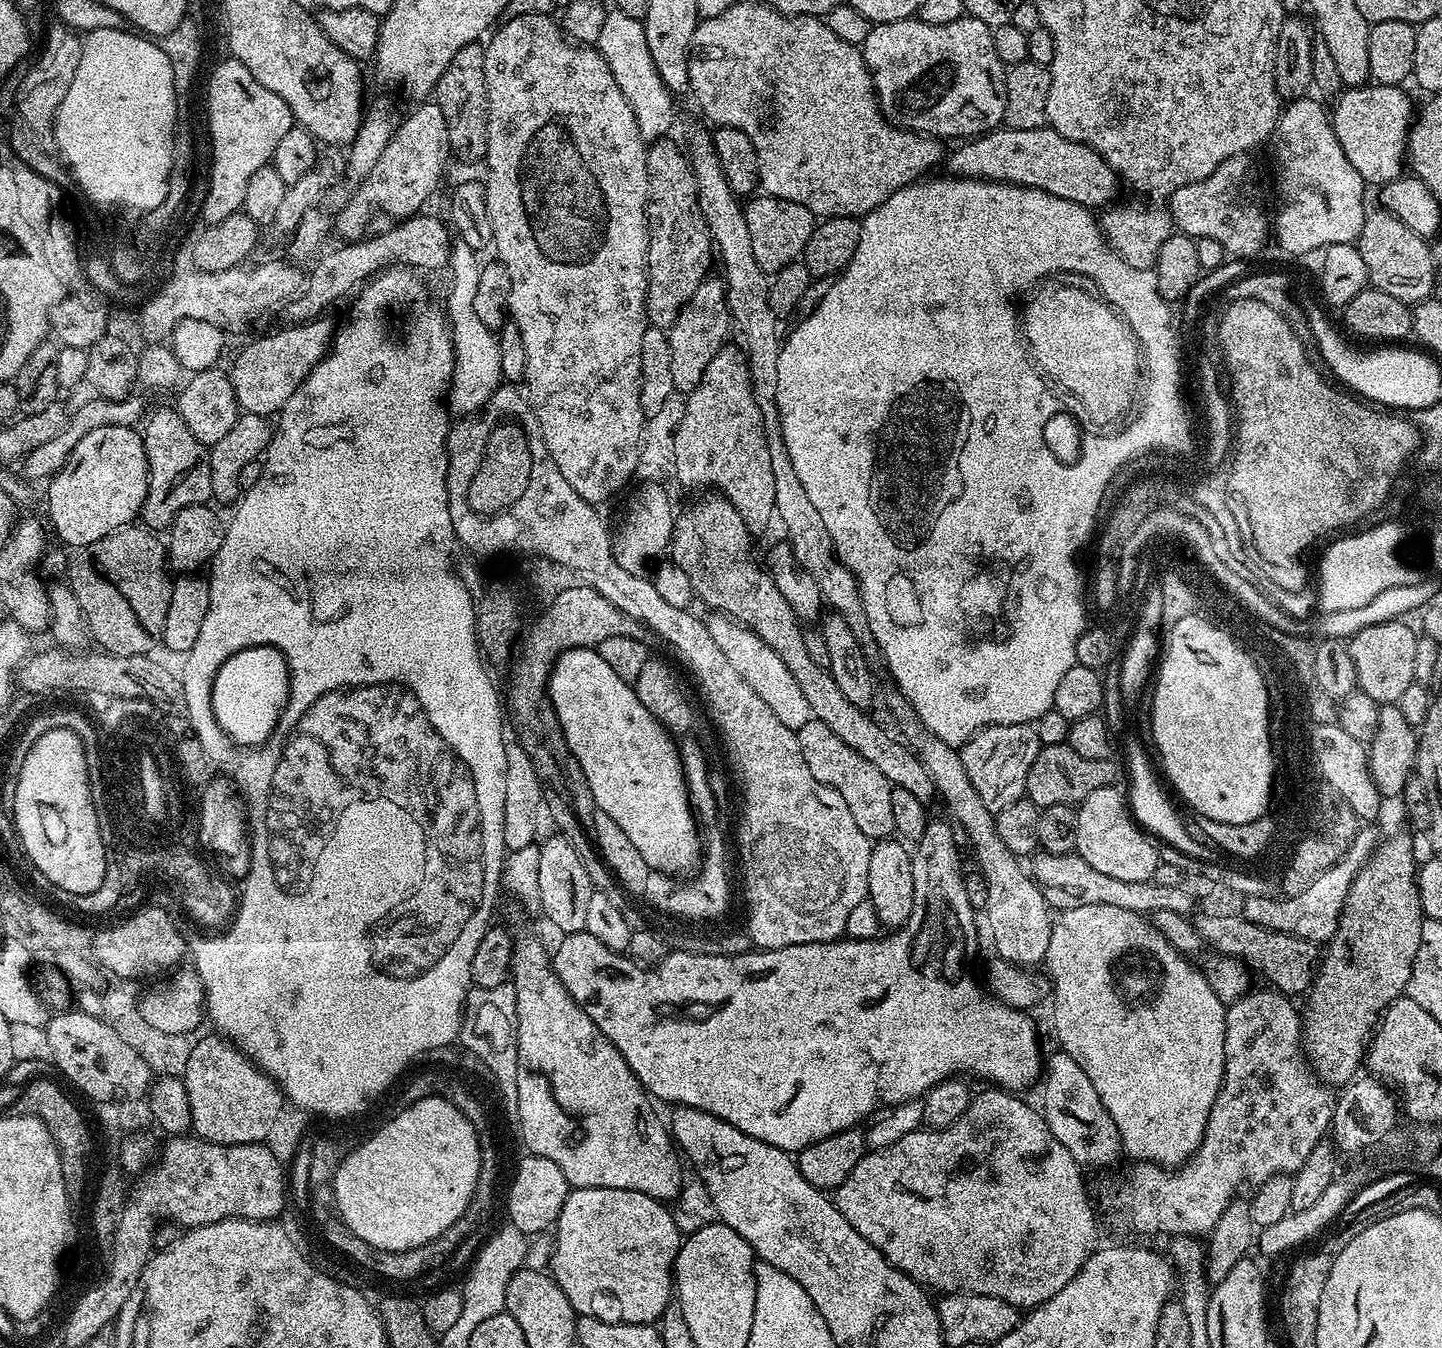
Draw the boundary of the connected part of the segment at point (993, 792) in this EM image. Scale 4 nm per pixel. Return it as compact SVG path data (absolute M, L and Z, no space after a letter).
M990 724L975 732L959 749L959 754L970 782L974 782L974 790L978 790L978 798L996 813L1024 796L1026 774L1030 774L1030 766L1034 766L1041 747L1032 724Z

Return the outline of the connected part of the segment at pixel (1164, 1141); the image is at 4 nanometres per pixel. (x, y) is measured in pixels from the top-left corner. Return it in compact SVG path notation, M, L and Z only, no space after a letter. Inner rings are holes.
M1077 903L1071 907L1052 920L1046 957L1050 1004L1056 1007L1052 1016L1056 1019L1059 1051L1070 1054L1070 1058L1086 1070L1086 1078L1094 1082L1102 1106L1106 1106L1110 1118L1114 1118L1114 1126L1118 1126L1121 1149L1127 1155L1129 1152L1133 1161L1154 1164L1165 1170L1175 1169L1198 1150L1210 1116L1210 1106L1214 1104L1222 1084L1226 1005L1214 990L1210 990L1203 971L1194 968L1185 953L1170 947L1159 928L1149 923L1141 913L1108 905ZM1133 946L1158 950L1165 962L1163 991L1142 1012L1122 1010L1116 996L1112 996L1112 988L1108 988L1108 964L1112 955Z

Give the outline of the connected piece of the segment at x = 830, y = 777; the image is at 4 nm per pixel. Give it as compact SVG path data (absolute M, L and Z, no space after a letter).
M813 718L795 733L798 746L802 746L802 758L806 758L806 766L810 766L810 774L814 774L818 782L842 794L858 830L862 830L862 834L866 834L873 842L889 839L896 827L890 803L893 786L886 774L880 773L874 765L866 762L866 758L862 758L858 750L850 750L850 746L846 746L846 742L842 742L842 738L838 738L838 734L834 734L834 730L826 726L826 722Z

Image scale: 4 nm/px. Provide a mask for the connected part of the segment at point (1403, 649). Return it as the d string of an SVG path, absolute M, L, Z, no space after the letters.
M1403 619L1378 622L1377 625L1366 626L1347 641L1350 658L1354 660L1359 691L1376 700L1378 705L1399 702L1406 686L1410 686L1416 680L1414 650L1418 632L1404 623L1408 622Z

